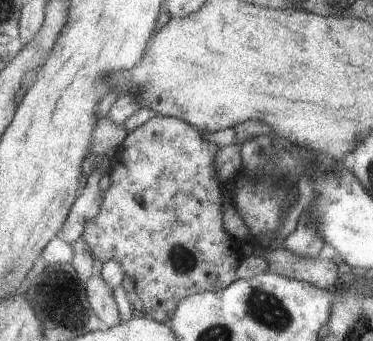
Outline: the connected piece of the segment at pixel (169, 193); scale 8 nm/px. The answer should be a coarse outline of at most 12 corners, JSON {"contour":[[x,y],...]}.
{"contour":[[156,114],[83,240],[150,318],[226,289],[218,144]]}

